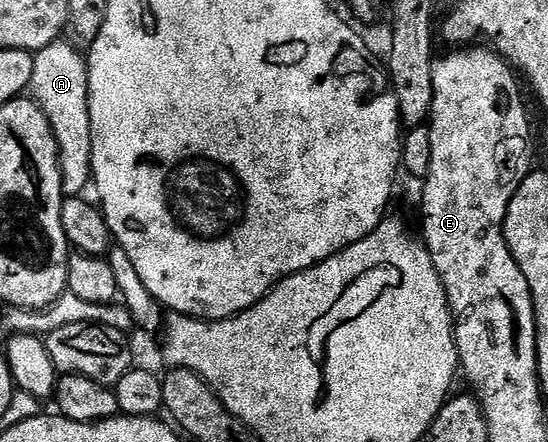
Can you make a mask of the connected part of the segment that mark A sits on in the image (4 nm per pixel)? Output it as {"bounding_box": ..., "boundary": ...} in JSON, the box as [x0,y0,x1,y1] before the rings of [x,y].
{"bounding_box":[31,41,92,197],"boundary":[[[57,41],[35,52],[31,98],[46,113],[52,136],[60,146],[60,172],[65,196],[80,197],[92,183],[92,134],[90,133],[90,97],[88,61],[85,52],[67,41]]]}

